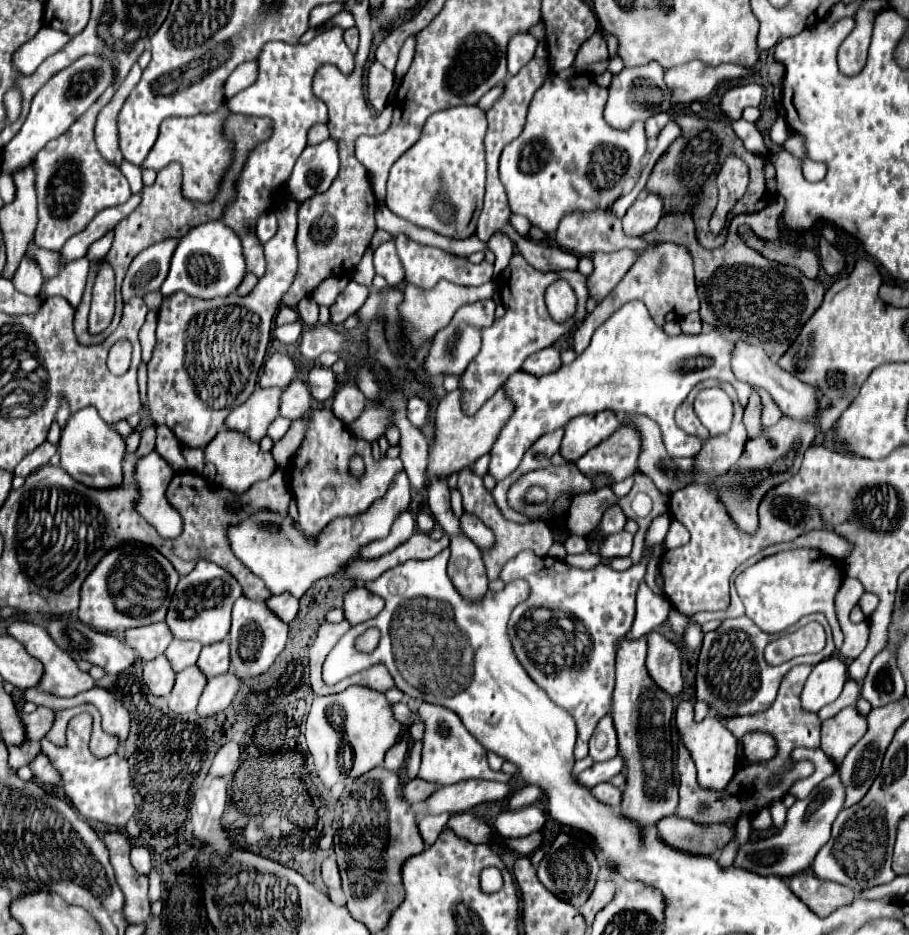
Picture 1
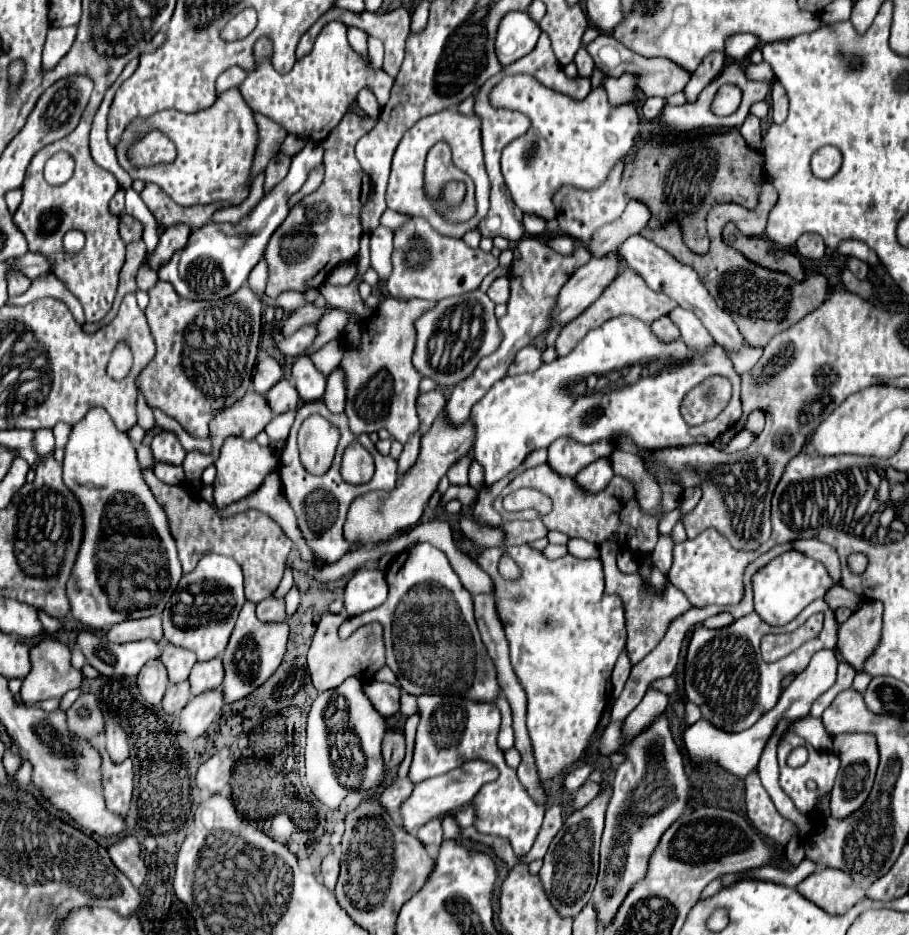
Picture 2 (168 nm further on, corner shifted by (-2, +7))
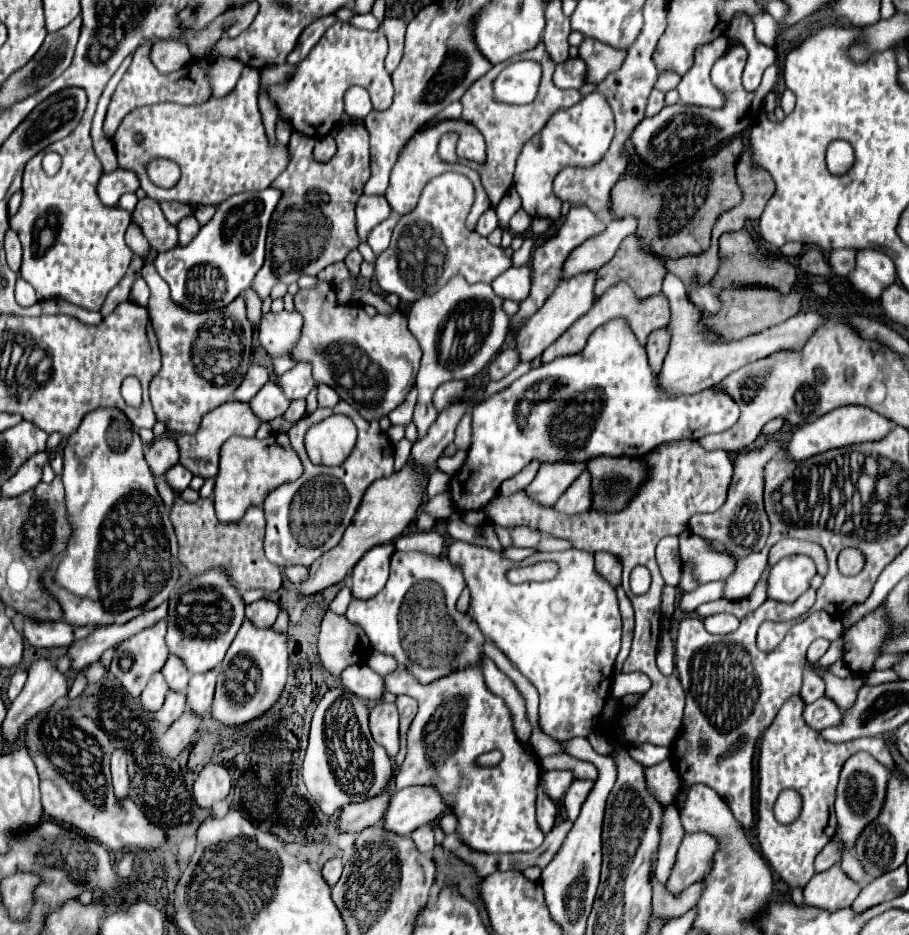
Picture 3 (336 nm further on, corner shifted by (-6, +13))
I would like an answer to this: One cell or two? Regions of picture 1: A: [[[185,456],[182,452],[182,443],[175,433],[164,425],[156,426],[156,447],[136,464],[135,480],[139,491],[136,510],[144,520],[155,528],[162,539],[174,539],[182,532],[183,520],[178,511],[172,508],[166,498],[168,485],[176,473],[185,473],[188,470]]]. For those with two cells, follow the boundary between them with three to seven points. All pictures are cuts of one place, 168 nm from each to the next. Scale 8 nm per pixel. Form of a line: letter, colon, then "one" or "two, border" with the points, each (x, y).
A: two, border (154, 449), (165, 461), (176, 472)

